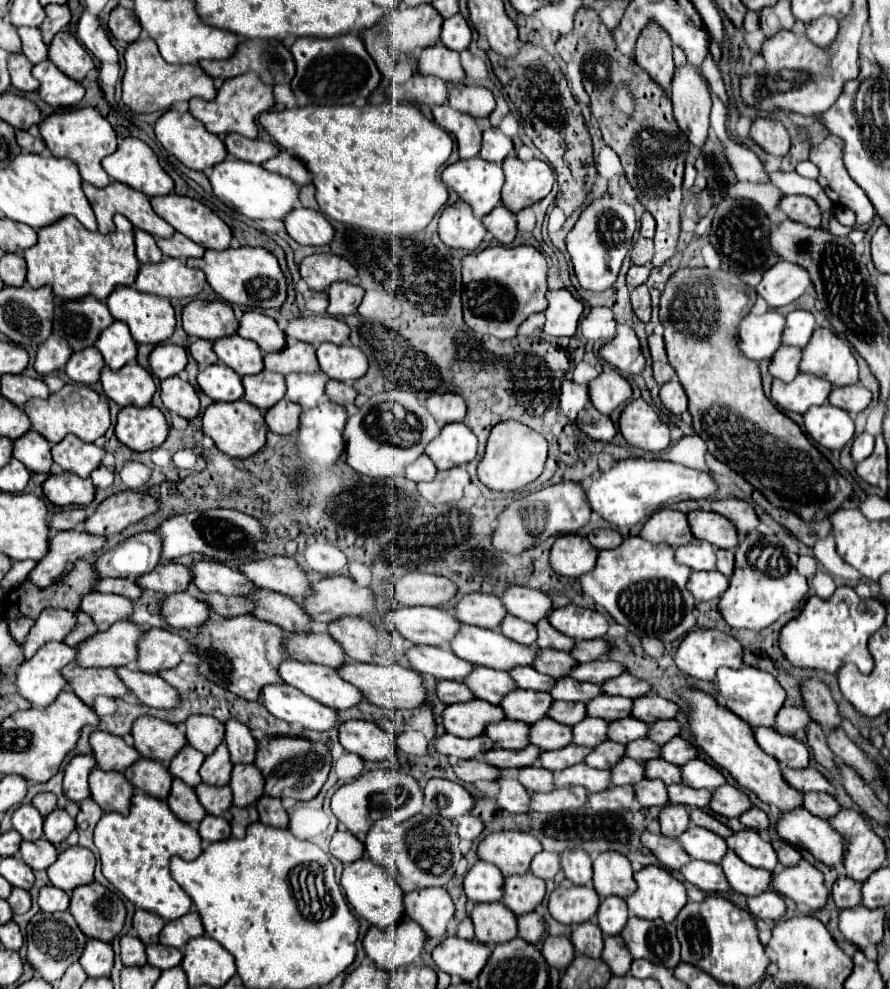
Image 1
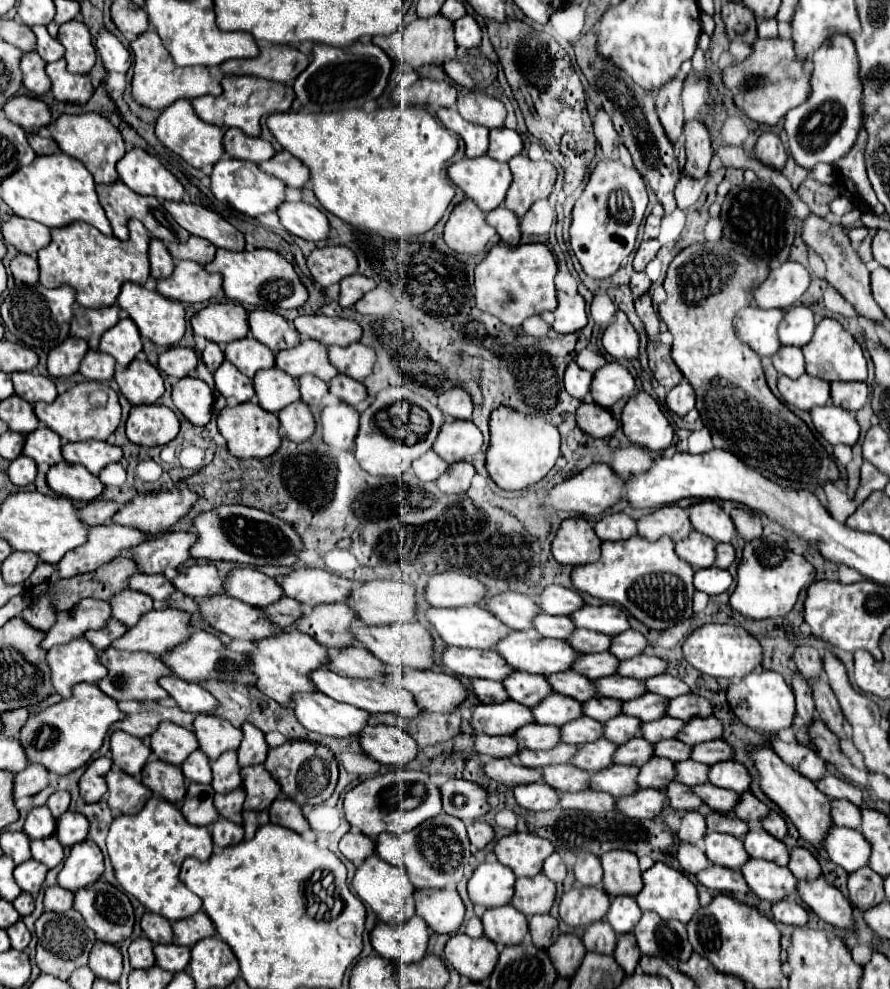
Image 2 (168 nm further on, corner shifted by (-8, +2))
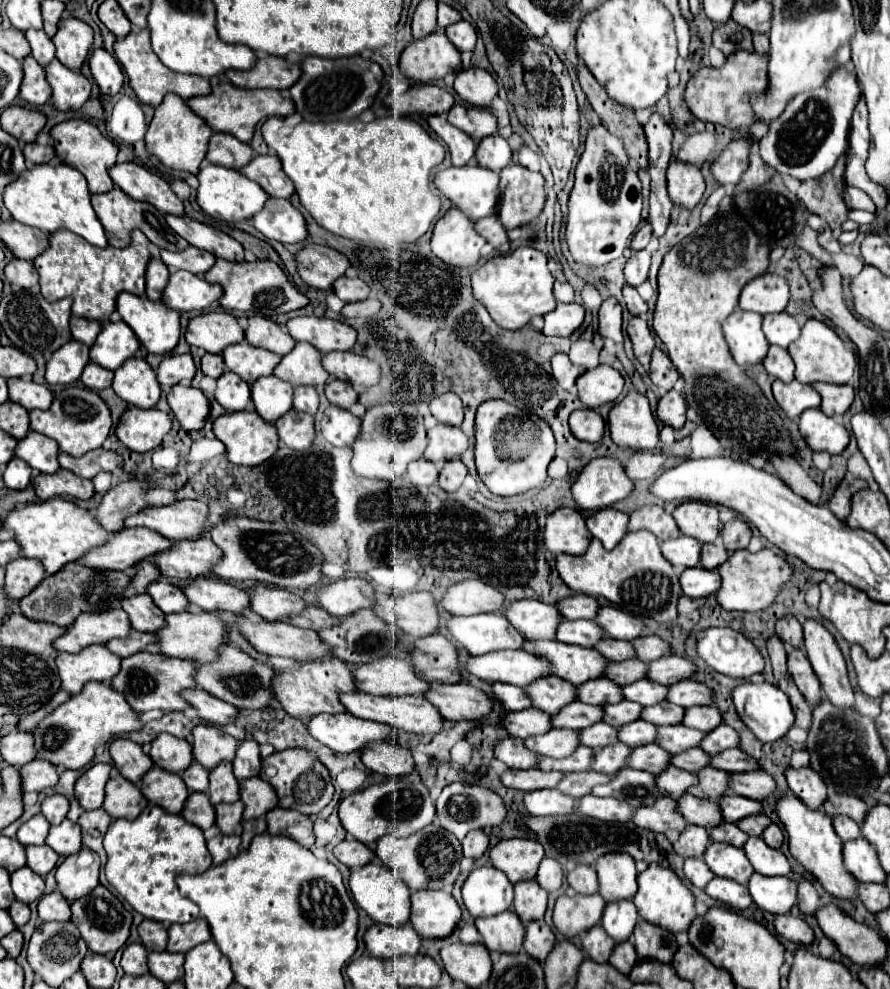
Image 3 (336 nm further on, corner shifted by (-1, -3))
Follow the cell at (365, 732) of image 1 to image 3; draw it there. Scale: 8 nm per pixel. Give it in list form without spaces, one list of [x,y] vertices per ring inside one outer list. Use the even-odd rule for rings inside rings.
[[[373,742],[365,746],[361,758],[369,770],[391,778],[403,778],[415,770],[415,762],[409,748],[391,742]]]

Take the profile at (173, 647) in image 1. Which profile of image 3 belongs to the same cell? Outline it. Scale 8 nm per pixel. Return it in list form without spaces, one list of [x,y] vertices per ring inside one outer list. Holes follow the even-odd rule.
[[[225,646],[225,648],[221,648],[217,662],[199,666],[195,680],[197,680],[197,686],[201,686],[209,694],[213,694],[237,708],[257,710],[257,708],[277,704],[277,700],[273,698],[273,690],[271,690],[273,674],[275,674],[275,670],[271,666],[257,662],[255,658],[251,658],[249,654],[245,654],[243,650],[239,650],[235,646]]]

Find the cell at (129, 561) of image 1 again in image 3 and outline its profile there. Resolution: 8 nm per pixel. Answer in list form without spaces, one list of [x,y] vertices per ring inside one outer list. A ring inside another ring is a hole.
[[[211,538],[181,540],[167,552],[153,556],[153,562],[161,568],[163,576],[191,580],[213,574],[213,562],[221,560],[221,550]]]

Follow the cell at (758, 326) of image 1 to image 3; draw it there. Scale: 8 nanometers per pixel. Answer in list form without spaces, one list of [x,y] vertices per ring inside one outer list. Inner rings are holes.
[[[735,310],[723,322],[723,336],[727,340],[729,352],[739,366],[763,362],[769,342],[761,332],[761,314]]]

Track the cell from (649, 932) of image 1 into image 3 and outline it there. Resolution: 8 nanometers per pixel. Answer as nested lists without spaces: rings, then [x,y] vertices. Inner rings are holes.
[[[645,920],[637,922],[631,942],[633,942],[639,958],[659,960],[663,964],[671,964],[673,954],[677,952],[675,936],[669,930],[655,926],[651,922],[645,922]]]

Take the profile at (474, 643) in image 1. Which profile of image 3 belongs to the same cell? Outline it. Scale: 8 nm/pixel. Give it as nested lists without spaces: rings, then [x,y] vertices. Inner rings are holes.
[[[541,640],[541,642],[525,642],[523,650],[547,656],[551,660],[551,674],[569,680],[571,684],[585,684],[589,680],[597,680],[605,676],[607,658],[601,658],[593,648],[581,648],[563,644],[557,640]]]

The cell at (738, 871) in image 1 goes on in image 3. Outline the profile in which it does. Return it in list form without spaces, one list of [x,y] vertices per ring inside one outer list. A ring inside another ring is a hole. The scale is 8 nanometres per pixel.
[[[753,874],[747,884],[753,902],[771,914],[785,914],[797,902],[797,882],[787,876]]]

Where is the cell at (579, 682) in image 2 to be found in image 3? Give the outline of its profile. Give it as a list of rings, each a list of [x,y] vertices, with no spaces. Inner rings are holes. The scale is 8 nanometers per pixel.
[[[599,678],[579,686],[579,700],[587,704],[605,706],[621,702],[625,700],[625,696],[621,696],[621,686],[617,682],[609,682],[609,678]]]

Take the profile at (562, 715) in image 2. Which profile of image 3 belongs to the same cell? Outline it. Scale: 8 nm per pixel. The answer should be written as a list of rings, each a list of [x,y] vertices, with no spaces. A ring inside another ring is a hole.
[[[571,702],[559,714],[553,716],[553,728],[583,730],[603,720],[603,706],[589,706],[585,702]]]

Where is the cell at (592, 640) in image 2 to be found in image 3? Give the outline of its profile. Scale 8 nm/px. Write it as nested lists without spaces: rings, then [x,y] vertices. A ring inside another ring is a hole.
[[[603,638],[597,646],[595,646],[597,652],[601,652],[607,660],[611,662],[623,662],[623,660],[629,660],[629,658],[635,658],[637,654],[633,654],[633,646],[631,642],[625,642],[625,640],[615,640],[615,638]]]

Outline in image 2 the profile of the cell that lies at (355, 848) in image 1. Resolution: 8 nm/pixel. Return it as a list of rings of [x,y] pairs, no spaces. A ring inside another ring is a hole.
[[[348,831],[340,839],[340,853],[350,859],[354,865],[360,865],[364,859],[368,859],[374,853],[374,841],[362,833]]]

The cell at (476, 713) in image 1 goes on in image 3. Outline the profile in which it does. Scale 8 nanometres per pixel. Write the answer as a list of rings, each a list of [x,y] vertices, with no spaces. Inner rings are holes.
[[[527,708],[521,712],[509,712],[505,716],[505,726],[511,736],[529,738],[529,736],[549,732],[553,728],[553,726],[549,726],[549,718],[551,718],[551,714],[545,714],[543,710]]]

